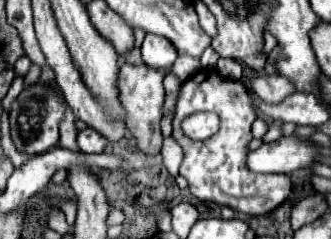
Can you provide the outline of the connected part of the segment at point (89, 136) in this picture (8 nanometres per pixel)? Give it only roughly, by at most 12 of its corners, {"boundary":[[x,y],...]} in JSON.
{"boundary":[[86,127],[78,133],[82,153],[102,153],[106,137]]}

